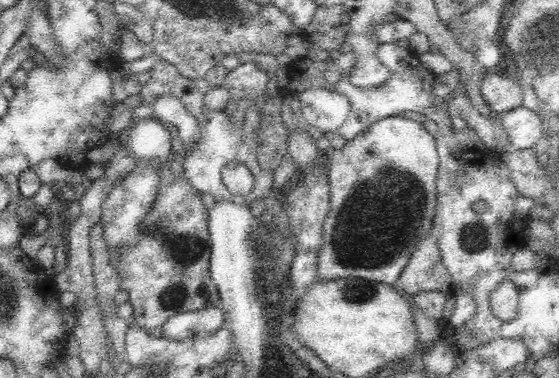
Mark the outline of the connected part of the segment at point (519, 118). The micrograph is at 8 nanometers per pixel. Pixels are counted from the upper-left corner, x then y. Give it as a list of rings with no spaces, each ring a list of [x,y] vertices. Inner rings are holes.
[[[523,105],[498,117],[501,129],[514,150],[530,149],[542,135],[542,122],[536,111]]]

